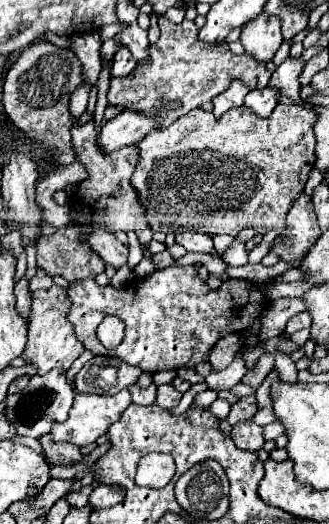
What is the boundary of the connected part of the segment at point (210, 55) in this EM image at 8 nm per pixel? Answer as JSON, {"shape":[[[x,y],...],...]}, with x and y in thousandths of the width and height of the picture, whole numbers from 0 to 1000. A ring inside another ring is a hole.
{"shape":[[[480,31],[480,46],[486,46],[492,65],[486,65],[486,76],[456,88],[456,122],[419,122],[413,134],[389,149],[340,149],[334,153],[328,195],[340,202],[371,202],[383,210],[407,210],[407,214],[432,214],[444,221],[468,221],[474,229],[492,229],[486,237],[498,244],[505,237],[529,233],[541,221],[559,221],[578,210],[602,206],[608,198],[638,195],[650,183],[681,176],[699,164],[705,153],[729,153],[760,172],[815,164],[821,137],[809,134],[809,126],[796,126],[796,118],[772,118],[772,111],[760,111],[760,103],[748,103],[748,99],[742,103],[705,103],[687,80],[626,88],[626,80],[614,80],[602,73],[602,53],[596,53],[590,42],[559,38],[553,46],[523,46],[505,31]]]}

